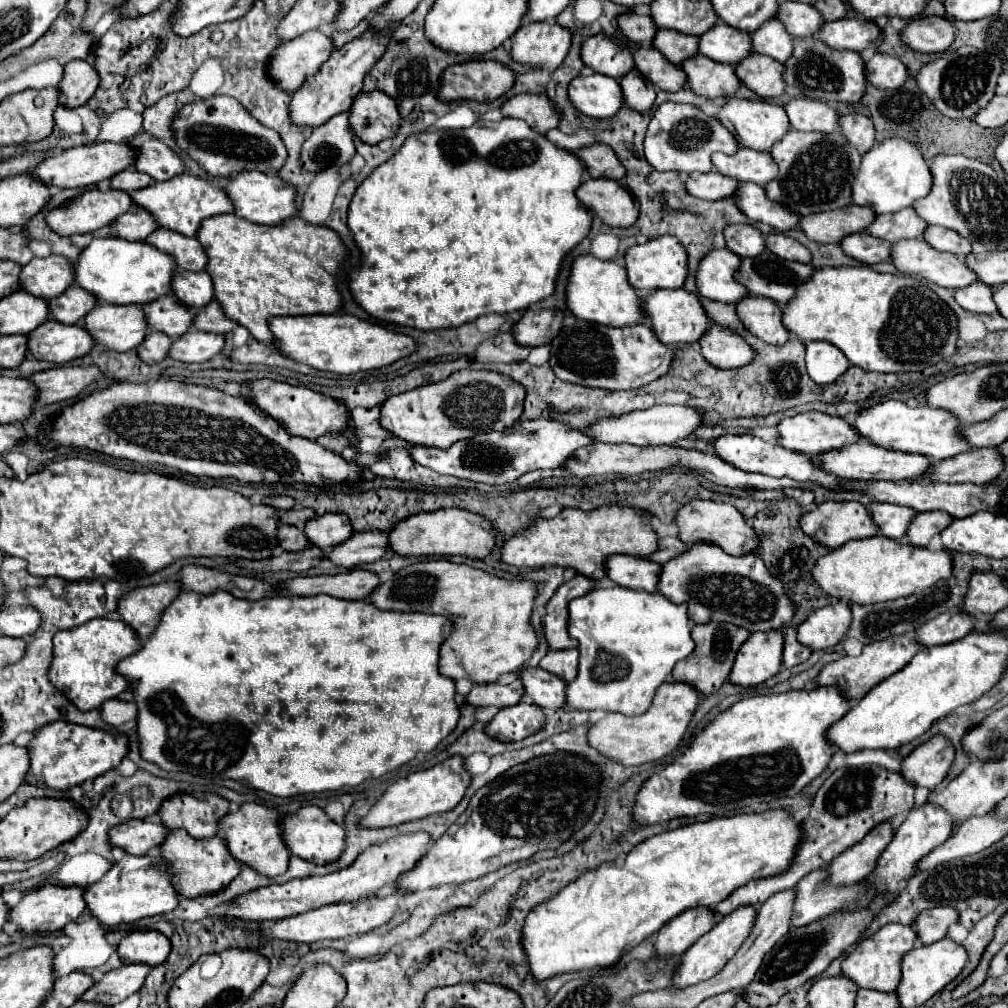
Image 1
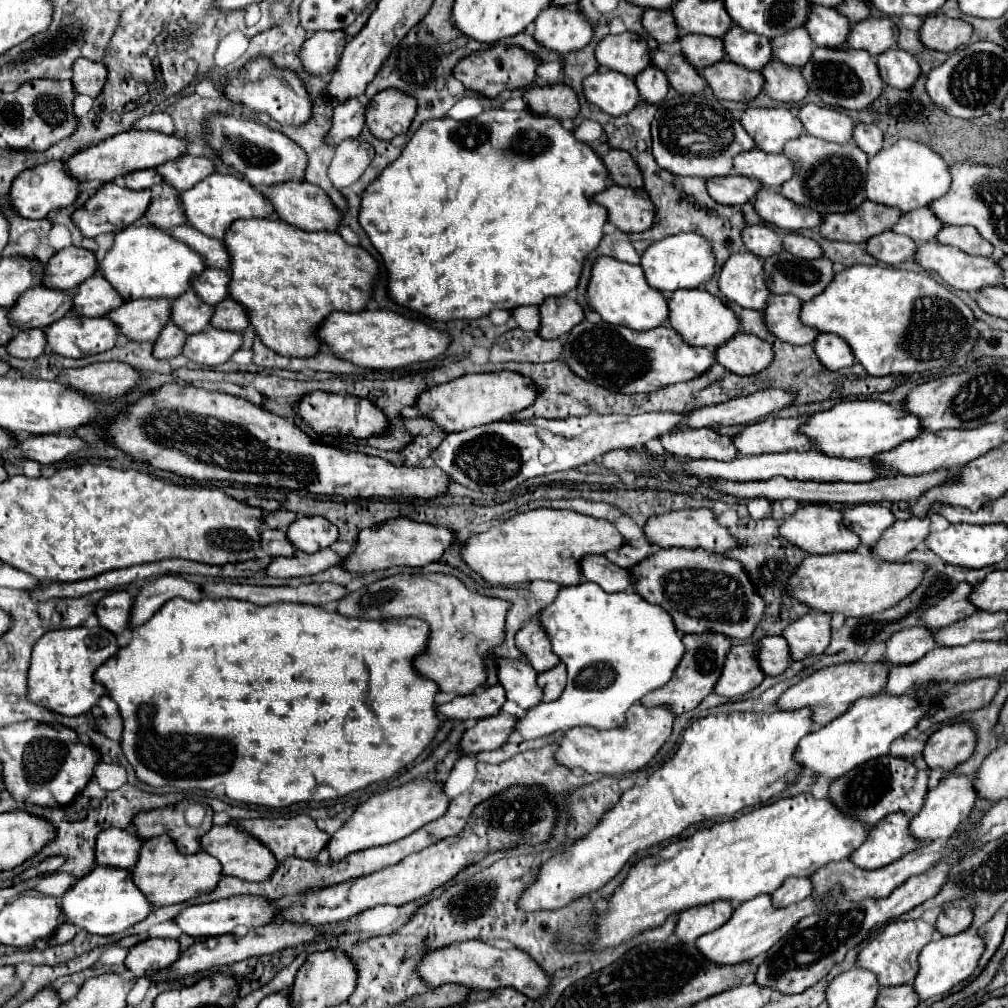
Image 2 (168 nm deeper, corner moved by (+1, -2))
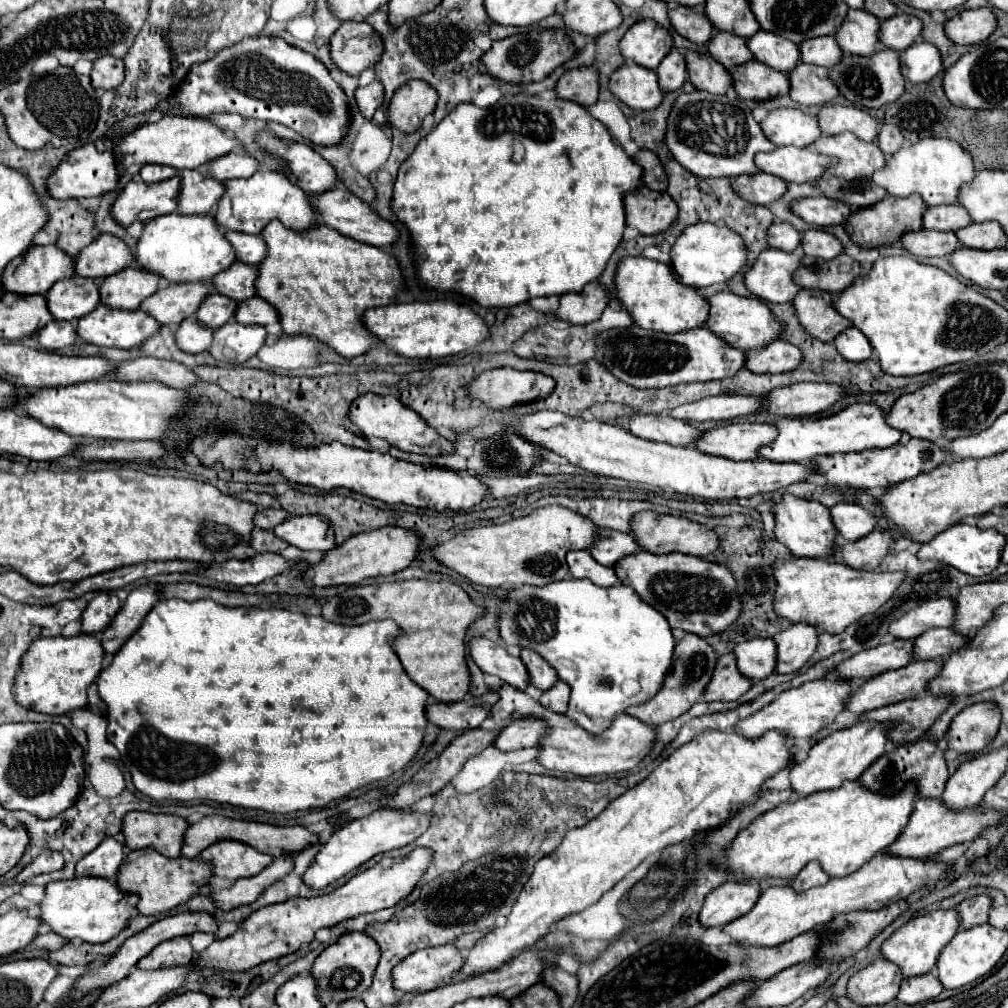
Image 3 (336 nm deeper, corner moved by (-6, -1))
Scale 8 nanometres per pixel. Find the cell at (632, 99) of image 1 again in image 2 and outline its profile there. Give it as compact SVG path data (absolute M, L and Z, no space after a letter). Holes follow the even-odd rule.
M650 65L640 75L636 75L636 85L638 85L640 97L646 103L660 103L670 89L668 77L664 75L664 71L656 69L654 65Z

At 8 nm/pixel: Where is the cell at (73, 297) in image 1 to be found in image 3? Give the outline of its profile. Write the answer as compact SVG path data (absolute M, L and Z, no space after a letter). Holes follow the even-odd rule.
M125 268L99 282L101 304L117 310L137 310L139 304L159 288L159 284L159 276L147 276L147 272Z

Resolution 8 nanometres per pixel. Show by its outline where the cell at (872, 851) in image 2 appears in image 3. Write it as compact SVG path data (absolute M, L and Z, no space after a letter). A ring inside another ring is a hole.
M919 798L915 802L915 808L909 816L905 830L883 852L889 856L903 856L903 858L925 858L925 856L935 854L951 844L973 840L975 832L979 832L979 828L987 828L987 824L993 824L993 822L995 822L995 812L979 812L979 806L971 808L971 810L963 810L959 814L959 812L947 810L939 798L937 800Z

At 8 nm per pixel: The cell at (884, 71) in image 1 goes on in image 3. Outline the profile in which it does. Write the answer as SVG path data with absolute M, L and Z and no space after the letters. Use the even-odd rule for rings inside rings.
M917 40L907 50L903 50L901 62L905 66L905 78L913 84L929 82L943 68L939 50L923 40Z

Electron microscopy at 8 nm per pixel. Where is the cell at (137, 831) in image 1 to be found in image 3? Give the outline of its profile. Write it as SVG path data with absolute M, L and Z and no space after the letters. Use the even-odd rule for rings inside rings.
M105 838L103 844L95 848L95 852L79 860L77 874L115 878L123 860L125 860L125 844L115 838Z

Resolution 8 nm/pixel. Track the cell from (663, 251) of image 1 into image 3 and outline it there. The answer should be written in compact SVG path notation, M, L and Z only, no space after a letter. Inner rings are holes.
M699 222L687 226L675 240L671 252L671 270L677 274L681 284L691 288L707 288L713 284L729 282L735 272L739 272L747 260L747 250L743 250L743 240L735 236L729 228L711 222Z

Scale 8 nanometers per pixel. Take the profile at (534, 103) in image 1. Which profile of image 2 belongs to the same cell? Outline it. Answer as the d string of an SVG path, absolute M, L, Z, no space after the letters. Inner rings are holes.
M564 83L548 87L530 87L524 93L524 101L530 111L558 119L574 119L580 111L576 93Z

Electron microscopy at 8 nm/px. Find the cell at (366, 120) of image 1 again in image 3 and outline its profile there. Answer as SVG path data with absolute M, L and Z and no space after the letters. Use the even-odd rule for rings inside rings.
M411 80L403 84L389 102L389 124L401 132L415 132L427 114L435 110L435 90L429 84Z

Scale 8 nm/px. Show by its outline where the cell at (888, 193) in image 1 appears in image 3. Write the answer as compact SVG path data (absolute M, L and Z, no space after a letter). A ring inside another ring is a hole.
M923 138L911 146L903 146L899 152L887 158L887 164L873 174L873 182L887 190L891 196L919 194L927 206L953 204L957 190L967 184L975 174L971 156L953 140L947 138Z

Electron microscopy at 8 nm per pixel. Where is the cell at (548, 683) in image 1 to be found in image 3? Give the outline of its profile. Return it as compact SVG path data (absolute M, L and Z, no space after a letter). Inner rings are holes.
M473 638L469 648L475 664L485 674L493 674L521 692L525 692L527 686L531 684L525 664L519 658L511 656L499 642L487 638Z

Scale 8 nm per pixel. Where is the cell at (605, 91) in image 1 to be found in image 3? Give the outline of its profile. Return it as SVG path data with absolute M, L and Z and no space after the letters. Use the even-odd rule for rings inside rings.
M623 64L609 78L611 94L633 110L651 110L661 104L663 92L653 70L637 64Z

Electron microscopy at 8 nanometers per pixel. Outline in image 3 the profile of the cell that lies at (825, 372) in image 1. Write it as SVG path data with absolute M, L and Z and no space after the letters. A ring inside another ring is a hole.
M845 328L833 342L839 354L849 362L863 362L873 354L867 338L857 328Z

